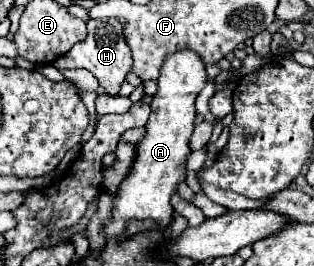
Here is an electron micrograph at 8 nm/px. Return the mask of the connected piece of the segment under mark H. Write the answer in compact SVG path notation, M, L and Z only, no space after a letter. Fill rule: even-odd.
M107 18L107 20L89 20L87 22L87 40L81 44L75 44L65 56L61 56L53 62L57 70L71 68L85 68L89 70L97 80L99 86L107 90L107 94L117 96L121 90L121 84L125 82L125 76L131 72L131 50L123 38L123 28L117 18Z

